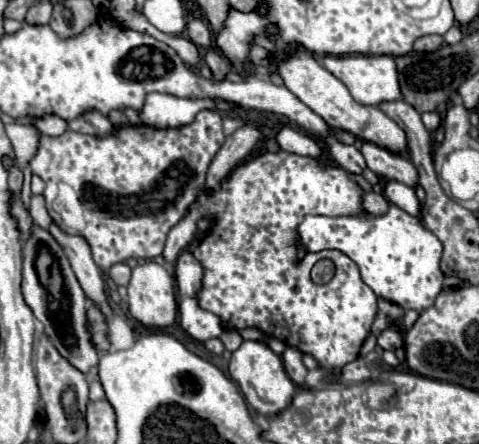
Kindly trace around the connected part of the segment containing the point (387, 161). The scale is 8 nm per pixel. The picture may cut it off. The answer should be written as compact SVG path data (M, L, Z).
M364 142L362 150L364 154L364 160L366 160L366 166L384 176L386 180L396 180L396 182L402 182L410 188L416 188L418 186L418 176L416 176L416 166L400 156L400 154L394 154L394 152L388 152L386 148L380 148L372 142Z

